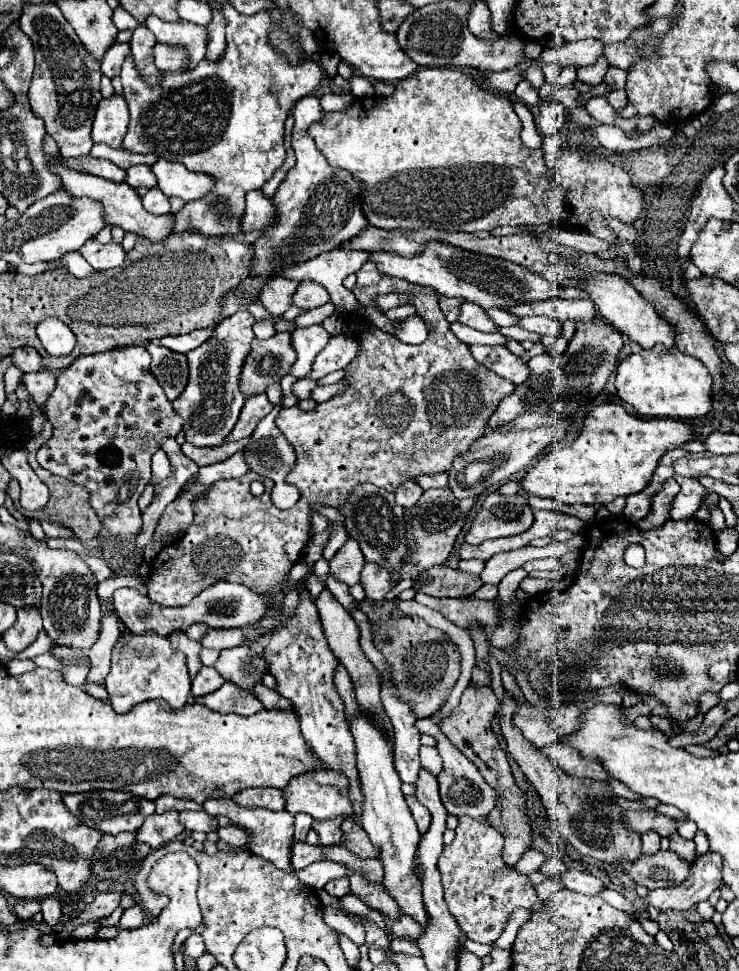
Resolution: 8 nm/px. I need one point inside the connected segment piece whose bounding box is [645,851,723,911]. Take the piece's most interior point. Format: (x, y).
(705, 877)

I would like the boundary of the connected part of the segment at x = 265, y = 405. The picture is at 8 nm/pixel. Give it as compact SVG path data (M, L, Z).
M265 393L249 397L249 399L245 401L243 409L241 409L241 415L239 415L239 421L237 421L235 429L227 435L227 443L229 443L229 441L243 439L243 437L249 437L249 435L255 431L255 425L259 423L259 419L263 419L271 409L273 409L273 407L271 407L271 403L267 401Z

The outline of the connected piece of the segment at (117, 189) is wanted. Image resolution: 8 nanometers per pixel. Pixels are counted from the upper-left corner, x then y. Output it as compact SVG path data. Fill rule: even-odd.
M45 135L45 139L43 139L43 153L45 153L47 159L55 159L49 169L51 169L51 173L61 177L61 185L67 193L71 193L73 197L89 197L89 199L95 199L103 205L103 217L107 217L109 227L121 227L125 233L139 235L139 237L143 237L151 243L165 241L173 233L173 223L175 221L173 221L171 213L153 215L153 213L145 211L145 207L141 205L141 197L127 183L113 183L113 181L107 181L103 177L95 177L95 175L89 175L89 173L79 173L79 171L63 167L61 157L59 157L59 147L55 145L55 139L51 135Z

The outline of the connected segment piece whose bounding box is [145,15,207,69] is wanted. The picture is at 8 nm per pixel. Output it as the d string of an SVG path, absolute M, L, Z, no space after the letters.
M149 15L145 25L147 25L147 29L153 31L157 41L185 45L191 55L191 63L189 63L191 69L205 57L205 47L207 47L207 29L205 27L185 21L185 19L169 23L155 15Z

